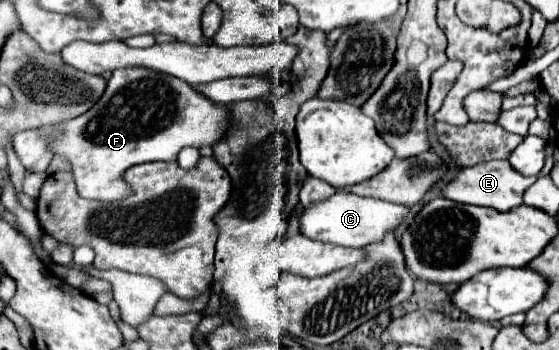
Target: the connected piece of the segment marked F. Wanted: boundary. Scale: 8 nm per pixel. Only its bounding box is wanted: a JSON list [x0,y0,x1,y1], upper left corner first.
[42,69,228,203]

